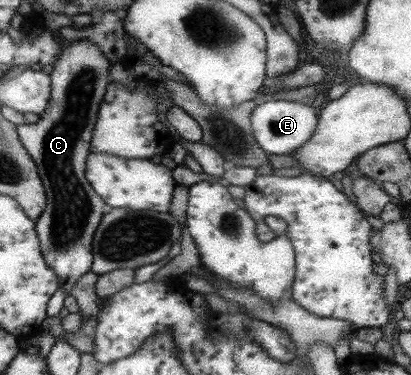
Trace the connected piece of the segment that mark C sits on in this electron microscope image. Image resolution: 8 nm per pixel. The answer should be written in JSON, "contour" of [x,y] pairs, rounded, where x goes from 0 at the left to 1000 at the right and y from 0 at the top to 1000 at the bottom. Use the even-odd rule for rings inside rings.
{"contour":[[[192,104],[178,112],[151,112],[148,136],[127,173],[119,197],[124,221],[124,248],[119,272],[105,304],[80,331],[51,331],[39,336],[41,368],[46,379],[85,437],[90,467],[109,507],[109,552],[100,573],[85,589],[85,627],[95,645],[95,667],[105,675],[105,691],[114,712],[124,715],[139,741],[144,765],[158,787],[170,787],[173,765],[182,747],[221,717],[224,675],[221,635],[241,600],[251,533],[226,509],[217,485],[207,477],[204,451],[217,413],[217,376],[221,371],[226,333],[236,317],[236,291],[241,275],[255,253],[255,227],[260,227],[260,179],[265,163],[236,120],[209,104]]]}

